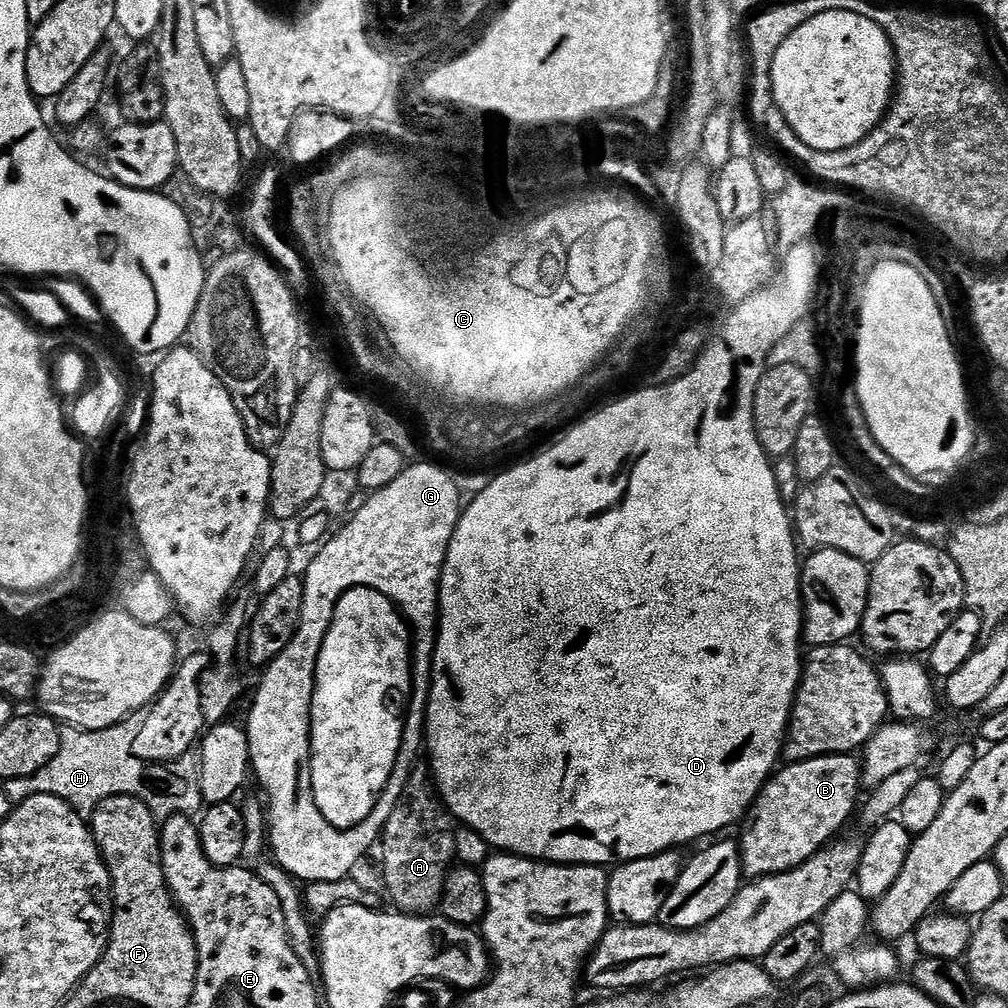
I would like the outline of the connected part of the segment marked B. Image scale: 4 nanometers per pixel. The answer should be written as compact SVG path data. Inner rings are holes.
M834 754L785 763L764 785L739 829L744 876L759 878L788 872L833 843L840 827L857 811L860 788L862 764L855 755Z

